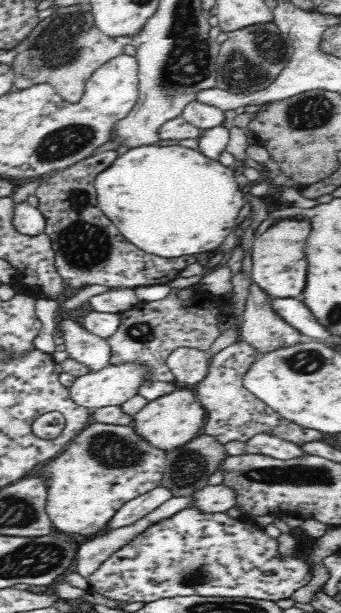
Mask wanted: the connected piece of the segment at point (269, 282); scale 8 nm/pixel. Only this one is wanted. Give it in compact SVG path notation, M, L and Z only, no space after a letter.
M286 219L264 231L260 237L254 241L254 251L252 251L252 279L258 283L270 296L279 299L286 297L296 297L304 291L306 287L306 273L308 273L308 263L304 255L304 243L310 235L310 223L308 221L296 221L296 219Z

